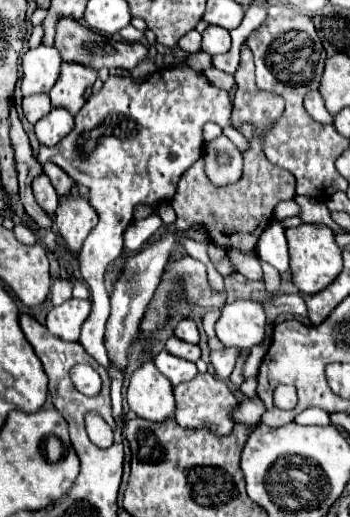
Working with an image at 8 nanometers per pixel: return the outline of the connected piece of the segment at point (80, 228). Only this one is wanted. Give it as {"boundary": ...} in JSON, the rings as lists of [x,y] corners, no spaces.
{"boundary":[[[67,195],[59,199],[55,225],[65,245],[73,253],[79,253],[83,247],[83,241],[97,225],[97,213],[93,211],[93,207],[89,207],[89,201],[85,197]]]}

